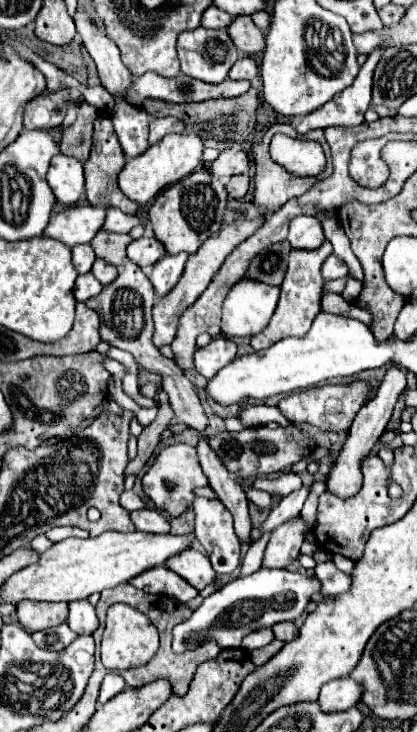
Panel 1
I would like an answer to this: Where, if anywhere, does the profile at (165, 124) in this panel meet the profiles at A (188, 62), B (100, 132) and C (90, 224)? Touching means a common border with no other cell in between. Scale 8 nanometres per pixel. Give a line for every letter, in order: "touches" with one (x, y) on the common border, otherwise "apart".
A: apart
B: apart
C: apart

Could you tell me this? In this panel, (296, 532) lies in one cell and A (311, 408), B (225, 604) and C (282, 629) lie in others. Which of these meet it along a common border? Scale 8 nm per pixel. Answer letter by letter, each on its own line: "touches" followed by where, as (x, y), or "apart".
A: apart
B: touches (273, 567)
C: apart

